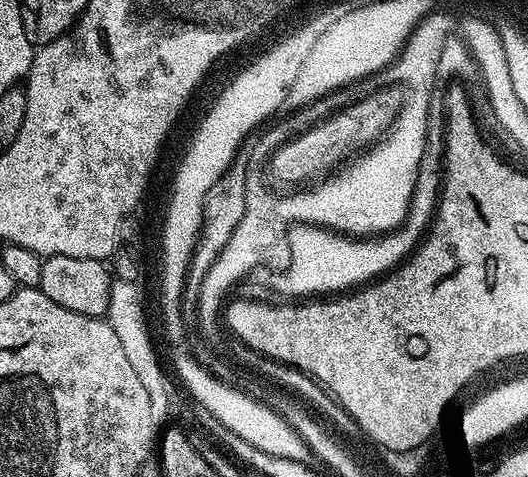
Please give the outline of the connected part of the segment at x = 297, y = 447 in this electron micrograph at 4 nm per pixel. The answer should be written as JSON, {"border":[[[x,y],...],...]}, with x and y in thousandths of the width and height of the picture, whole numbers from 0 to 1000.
{"border":[[[366,748],[348,757],[348,771],[354,790],[350,816],[356,830],[371,847],[388,853],[398,868],[405,870],[422,893],[432,895],[445,912],[455,914],[479,937],[487,937],[491,945],[502,945],[504,952],[532,960],[553,958],[555,966],[561,962],[585,964],[591,950],[587,935],[561,920],[561,901],[511,851],[492,845],[473,828],[430,805],[424,797],[409,792]]]}

